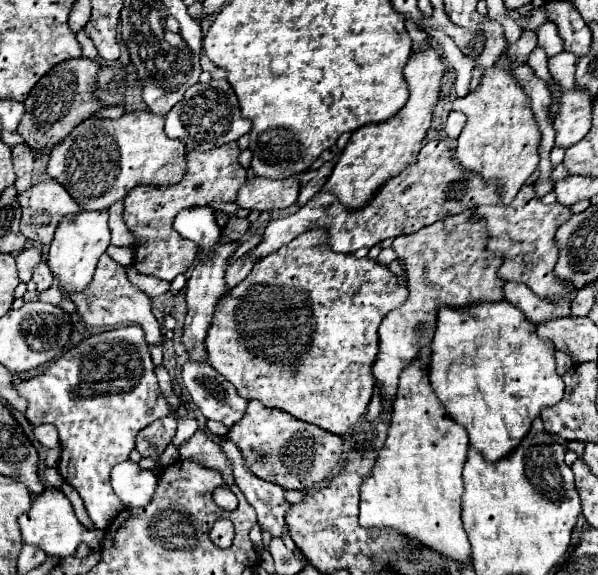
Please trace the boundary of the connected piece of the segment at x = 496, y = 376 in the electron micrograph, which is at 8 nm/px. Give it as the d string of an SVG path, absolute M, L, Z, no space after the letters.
M508 300L472 302L464 310L440 304L430 360L430 380L436 396L446 406L448 414L468 428L470 446L478 448L488 462L496 462L510 454L522 442L540 410L544 406L558 404L564 396L562 376L556 374L554 346L550 340L540 338L536 334L536 326Z

